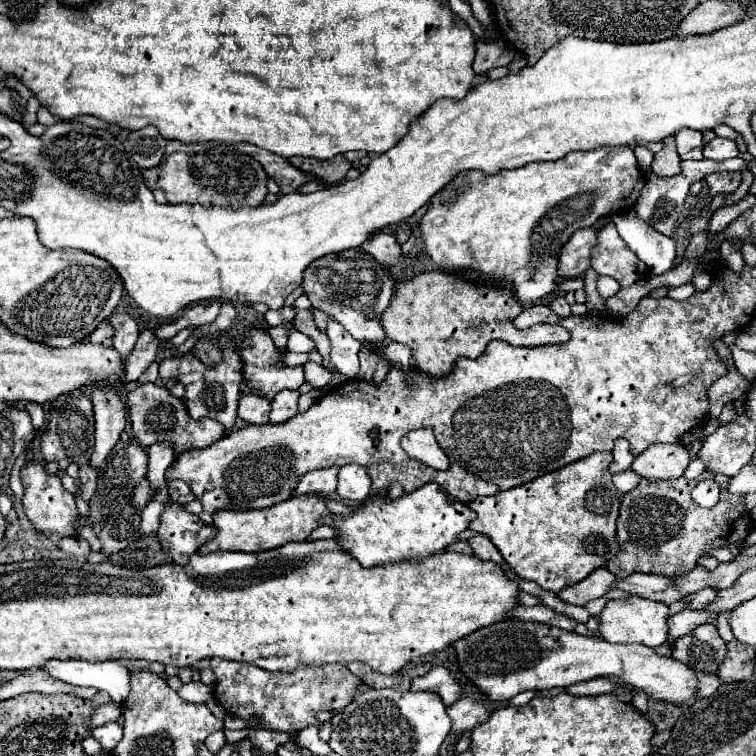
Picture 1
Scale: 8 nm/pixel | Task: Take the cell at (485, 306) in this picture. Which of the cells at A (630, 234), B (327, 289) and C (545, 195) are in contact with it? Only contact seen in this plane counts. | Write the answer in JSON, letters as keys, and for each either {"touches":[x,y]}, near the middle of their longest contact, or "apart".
{"A":"apart","B":{"touches":[386,334]},"C":{"touches":[507,287]}}

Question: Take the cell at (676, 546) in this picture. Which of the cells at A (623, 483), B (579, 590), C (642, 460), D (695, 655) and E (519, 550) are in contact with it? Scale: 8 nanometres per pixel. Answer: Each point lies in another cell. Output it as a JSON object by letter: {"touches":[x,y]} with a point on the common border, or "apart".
{"A":{"touches":[634,488]},"B":{"touches":[610,571]},"C":{"touches":[661,479]},"D":"apart","E":{"touches":[615,532]}}

